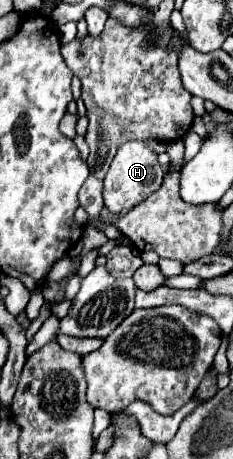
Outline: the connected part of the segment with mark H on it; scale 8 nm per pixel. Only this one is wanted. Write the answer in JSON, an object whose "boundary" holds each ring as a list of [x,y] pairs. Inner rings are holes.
{"boundary":[[[132,140],[118,148],[112,166],[104,178],[104,204],[110,212],[126,212],[134,206],[138,206],[142,200],[146,200],[152,192],[156,192],[162,184],[164,170],[158,164],[158,154],[144,142],[144,140]]]}

